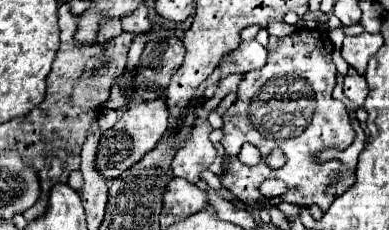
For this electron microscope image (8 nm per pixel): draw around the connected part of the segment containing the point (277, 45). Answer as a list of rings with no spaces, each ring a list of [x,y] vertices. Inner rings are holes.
[[[296,29],[292,35],[276,39],[270,37],[268,61],[262,69],[248,71],[238,85],[238,99],[234,105],[222,115],[224,137],[222,145],[226,149],[228,165],[220,175],[222,185],[244,205],[278,205],[282,201],[310,207],[316,203],[324,213],[332,205],[336,197],[346,193],[356,181],[354,171],[350,171],[342,161],[330,163],[314,163],[312,155],[316,151],[336,147],[340,151],[348,149],[354,141],[354,129],[348,119],[348,109],[344,103],[332,97],[332,89],[336,85],[336,67],[332,63],[334,45],[326,31],[320,29]],[[242,143],[252,143],[260,149],[262,159],[276,147],[280,147],[288,159],[282,169],[272,171],[266,161],[250,167],[240,163],[238,153]],[[340,171],[344,175],[342,181],[328,187],[330,173]],[[266,179],[282,179],[290,187],[282,197],[266,199],[260,193],[260,183]]]

